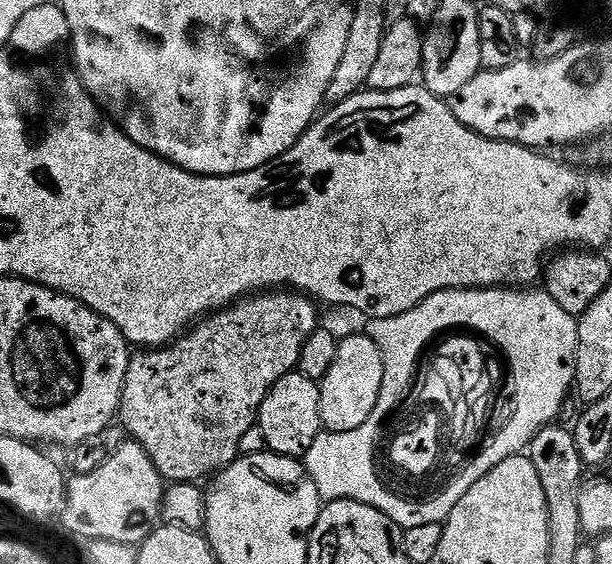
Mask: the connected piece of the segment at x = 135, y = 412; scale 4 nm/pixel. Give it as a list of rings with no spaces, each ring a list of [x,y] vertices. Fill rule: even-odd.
[[[273,289],[263,293],[252,293],[233,303],[231,307],[217,310],[215,313],[199,320],[191,330],[181,335],[179,339],[169,343],[167,347],[144,349],[129,358],[128,376],[124,382],[124,392],[120,398],[118,419],[121,424],[124,422],[125,429],[129,431],[128,435],[140,443],[142,449],[150,456],[163,480],[169,484],[196,483],[201,481],[200,479],[205,478],[204,480],[207,480],[209,477],[215,476],[217,471],[224,470],[225,467],[234,462],[240,455],[240,442],[242,436],[246,433],[246,429],[257,426],[260,406],[266,397],[266,393],[270,393],[272,386],[283,375],[293,374],[299,368],[302,345],[306,345],[306,341],[318,329],[319,323],[316,322],[319,321],[320,315],[316,312],[315,306],[317,307],[317,304],[309,296],[291,289]]]

